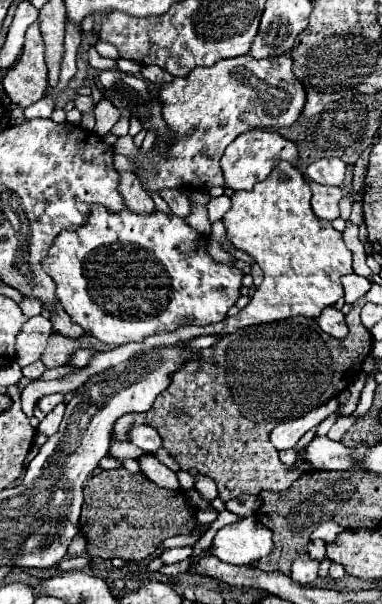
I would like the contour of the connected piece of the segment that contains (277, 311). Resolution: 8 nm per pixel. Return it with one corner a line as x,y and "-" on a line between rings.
280,163
266,181
256,183
252,191
236,191
232,199
232,209
224,215
226,239
248,253
262,269
264,279
262,285
256,287
250,303
236,315
226,317
220,323
212,323
206,327
190,325
178,331
160,331
158,335
146,337
142,343
126,343
126,347
114,347
110,351
94,355
92,363
88,363
80,373
68,375
56,381
28,381
22,391
22,411
32,417
34,405
40,397
48,393
68,393
80,387
90,375
100,373
112,365
124,363
138,353
146,353
152,347
174,345
178,341
190,341
200,335
228,335
236,329
260,323
272,323
290,319
296,315
302,317
318,317
324,307
332,307
342,295
340,277
352,273
352,251
346,247
342,233
336,231
328,221
316,219
310,207
310,187
304,175
290,163

